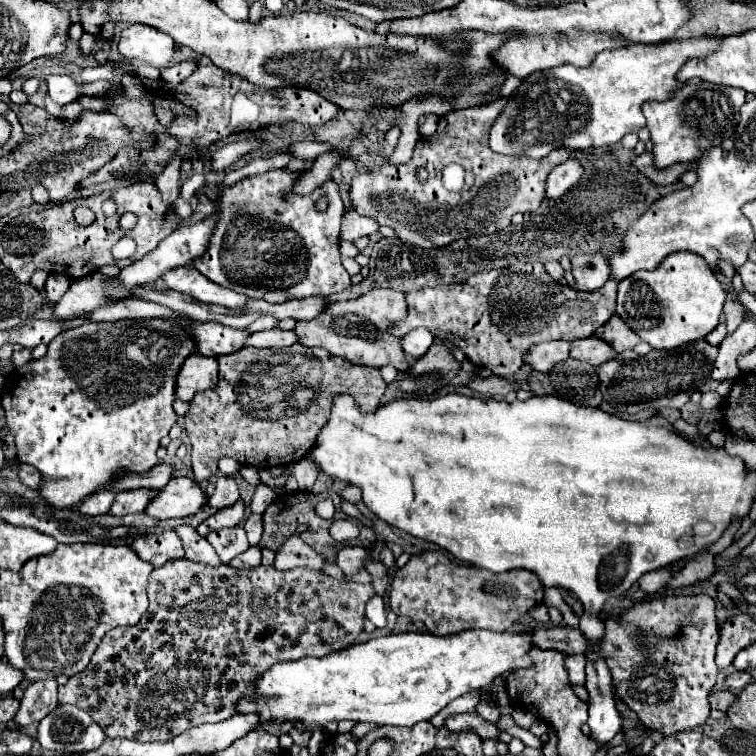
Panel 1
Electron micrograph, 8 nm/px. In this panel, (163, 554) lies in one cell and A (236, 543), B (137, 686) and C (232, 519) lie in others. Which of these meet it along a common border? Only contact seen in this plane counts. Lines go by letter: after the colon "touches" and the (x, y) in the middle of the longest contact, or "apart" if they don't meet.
A: apart
B: touches (168, 560)
C: apart

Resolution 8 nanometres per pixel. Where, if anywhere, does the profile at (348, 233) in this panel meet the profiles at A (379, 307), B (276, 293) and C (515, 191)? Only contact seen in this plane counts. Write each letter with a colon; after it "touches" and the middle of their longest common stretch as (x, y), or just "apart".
A: apart
B: touches (340, 225)
C: touches (367, 216)

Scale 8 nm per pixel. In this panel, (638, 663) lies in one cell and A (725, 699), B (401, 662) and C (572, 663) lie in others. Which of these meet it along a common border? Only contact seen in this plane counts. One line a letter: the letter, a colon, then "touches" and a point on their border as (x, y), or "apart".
A: touches (708, 699)
B: touches (531, 637)
C: touches (577, 654)

